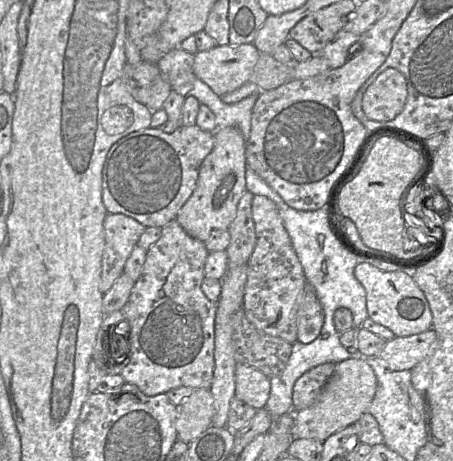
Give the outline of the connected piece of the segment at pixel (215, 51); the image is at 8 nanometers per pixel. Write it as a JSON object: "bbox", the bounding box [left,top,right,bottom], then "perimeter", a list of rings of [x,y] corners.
{"bbox":[193,43,260,96],"perimeter":[[[253,43],[216,45],[194,55],[193,72],[216,95],[222,96],[251,81],[260,54]]]}

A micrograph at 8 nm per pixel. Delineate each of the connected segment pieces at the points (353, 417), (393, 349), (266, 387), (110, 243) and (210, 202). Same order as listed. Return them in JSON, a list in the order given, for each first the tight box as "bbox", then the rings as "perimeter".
[{"bbox":[293,358,376,443],"perimeter":[[[348,358],[336,363],[333,374],[317,400],[310,407],[295,412],[293,438],[311,438],[324,443],[332,434],[354,424],[362,414],[368,412],[376,387],[375,373],[365,360]]]},{"bbox":[377,329,435,370],"perimeter":[[[434,329],[410,336],[395,336],[386,340],[377,356],[385,360],[392,370],[411,370],[427,355],[435,339]]]},{"bbox":[235,364,270,409],"perimeter":[[[245,364],[235,368],[235,397],[255,409],[265,408],[270,394],[270,378]]]},{"bbox":[99,214,146,295],"perimeter":[[[107,214],[103,225],[105,243],[99,289],[104,295],[123,272],[127,258],[146,227],[124,214]]]},{"bbox":[176,127,247,242],"perimeter":[[[223,127],[214,132],[214,147],[200,166],[192,195],[178,211],[176,217],[176,221],[191,237],[205,242],[212,231],[228,230],[236,216],[239,200],[247,191],[245,149],[246,142],[237,128]]]}]

